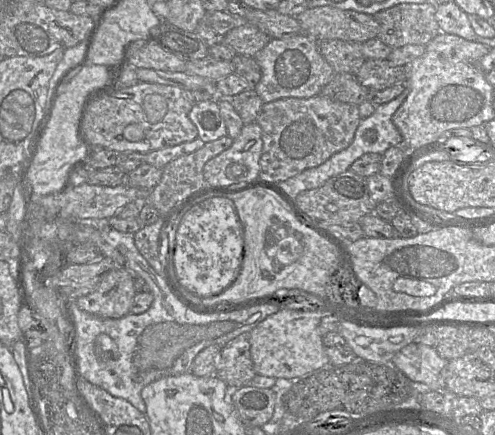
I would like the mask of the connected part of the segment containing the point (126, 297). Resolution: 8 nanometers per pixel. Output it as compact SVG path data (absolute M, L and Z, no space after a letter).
M116 268L109 271L91 293L75 302L87 313L119 319L130 312L135 295L134 275L127 268Z

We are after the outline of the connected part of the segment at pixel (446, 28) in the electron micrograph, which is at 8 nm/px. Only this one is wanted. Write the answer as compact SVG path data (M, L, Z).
M449 1L437 5L435 19L440 27L440 32L454 34L468 41L477 42L477 34L474 32L468 18L455 2Z

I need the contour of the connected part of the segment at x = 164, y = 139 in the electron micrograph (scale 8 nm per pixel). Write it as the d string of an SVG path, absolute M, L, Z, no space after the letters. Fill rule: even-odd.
M138 82L121 88L117 84L89 105L82 123L83 133L94 149L147 154L198 137L198 130L189 117L194 103L190 91L177 86Z

